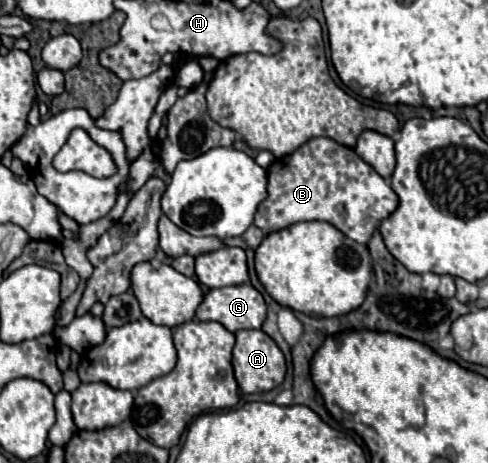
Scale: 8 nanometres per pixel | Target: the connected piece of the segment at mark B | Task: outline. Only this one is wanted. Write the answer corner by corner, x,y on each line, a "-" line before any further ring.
316,137
292,155
276,159
268,169
268,197
260,203
254,225
266,235
300,221
326,221
346,237
368,243
378,225
398,207
392,187
350,147
332,139

